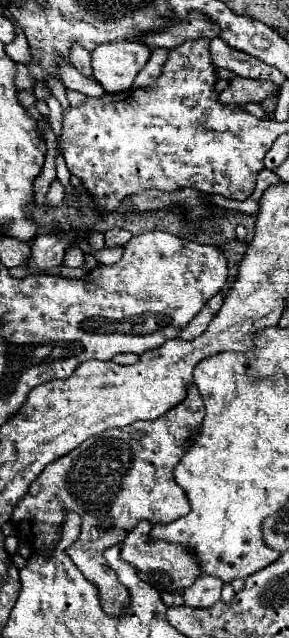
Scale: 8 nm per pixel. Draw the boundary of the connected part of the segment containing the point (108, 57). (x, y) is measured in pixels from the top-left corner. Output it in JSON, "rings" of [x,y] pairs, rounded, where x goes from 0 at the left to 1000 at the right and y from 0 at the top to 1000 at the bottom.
{"rings":[[[443,63],[367,66],[332,72],[332,78],[318,78],[318,119],[367,144],[429,144],[457,138],[471,116],[498,107],[512,91],[519,91],[512,72],[484,66],[443,66]]]}

